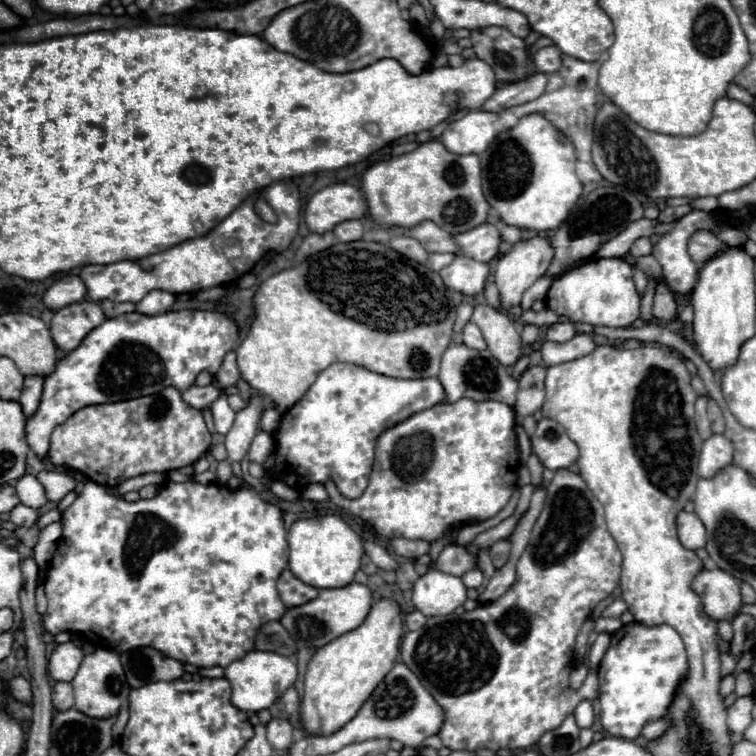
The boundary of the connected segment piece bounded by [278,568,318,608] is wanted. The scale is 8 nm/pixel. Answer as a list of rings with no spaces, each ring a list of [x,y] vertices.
[[[288,568],[278,578],[278,592],[280,592],[282,602],[288,608],[306,604],[306,602],[314,600],[314,596],[318,596],[318,590],[314,586],[308,586],[302,580],[298,580],[296,576],[292,576],[292,572]]]

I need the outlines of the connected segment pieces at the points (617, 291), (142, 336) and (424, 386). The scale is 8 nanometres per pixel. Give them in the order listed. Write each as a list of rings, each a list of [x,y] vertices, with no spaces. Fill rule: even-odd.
[[[596,258],[556,278],[546,294],[546,306],[570,322],[626,328],[640,314],[640,296],[634,288],[630,264],[622,258]]]
[[[178,310],[158,316],[132,312],[106,320],[74,352],[60,358],[54,372],[44,378],[38,412],[26,420],[26,440],[30,434],[28,444],[32,452],[40,460],[48,458],[52,430],[80,408],[158,394],[166,386],[178,390],[190,388],[198,372],[208,370],[214,374],[220,368],[224,354],[234,348],[236,340],[236,322],[208,310]]]
[[[330,364],[318,374],[316,382],[306,390],[302,400],[298,400],[298,404],[294,404],[282,414],[280,424],[274,430],[276,458],[270,476],[272,480],[282,480],[284,484],[294,486],[296,490],[304,490],[308,484],[314,482],[324,484],[326,480],[332,480],[346,498],[358,498],[368,486],[378,436],[386,428],[392,428],[394,424],[410,418],[414,412],[432,408],[440,402],[444,402],[444,388],[436,378],[400,380],[370,372],[356,364]]]

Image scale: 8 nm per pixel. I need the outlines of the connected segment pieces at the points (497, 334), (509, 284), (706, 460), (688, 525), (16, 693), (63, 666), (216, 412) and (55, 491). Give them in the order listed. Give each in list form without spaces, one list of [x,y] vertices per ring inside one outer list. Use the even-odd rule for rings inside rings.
[[[488,304],[474,306],[472,322],[482,330],[488,352],[502,366],[514,366],[516,360],[522,356],[522,342],[520,334],[514,328],[514,322]]]
[[[546,238],[520,240],[514,248],[504,254],[494,270],[494,282],[500,292],[502,308],[520,304],[522,294],[544,276],[554,250]]]
[[[712,434],[702,446],[702,456],[698,462],[698,476],[710,478],[716,472],[720,472],[724,466],[732,462],[732,452],[734,452],[734,446],[728,438],[724,438],[722,434]]]
[[[682,510],[678,514],[676,522],[678,522],[678,538],[680,538],[684,548],[688,548],[688,550],[704,548],[704,544],[706,544],[706,530],[704,530],[704,524],[700,522],[700,518],[694,512]]]
[[[14,678],[10,682],[10,690],[12,690],[12,696],[24,704],[32,704],[32,690],[30,690],[30,682],[26,678]]]
[[[72,642],[58,644],[56,650],[50,654],[48,674],[56,682],[70,682],[78,672],[78,664],[82,662],[82,656],[84,652],[76,644]]]
[[[220,394],[220,398],[210,406],[212,410],[212,418],[214,418],[214,426],[218,434],[226,434],[230,430],[230,426],[234,424],[234,410],[228,406],[228,400],[224,394]]]
[[[44,470],[44,472],[40,472],[36,478],[38,478],[40,484],[44,486],[46,498],[48,498],[50,502],[60,502],[60,500],[62,500],[68,492],[72,492],[74,486],[76,486],[74,478],[68,476],[68,474],[64,474],[64,472],[60,472],[60,470],[50,470],[50,472]]]

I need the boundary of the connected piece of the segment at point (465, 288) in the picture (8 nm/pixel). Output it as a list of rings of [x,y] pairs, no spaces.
[[[454,256],[452,264],[440,270],[446,288],[460,292],[464,296],[476,296],[482,292],[488,278],[488,264],[470,260],[468,256]]]

